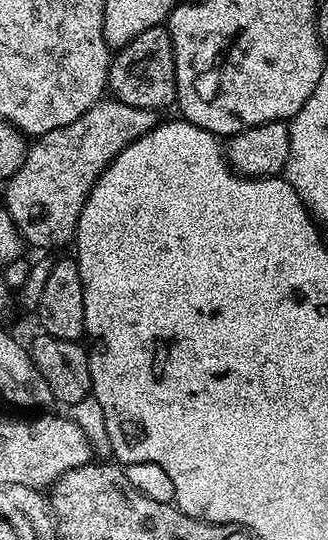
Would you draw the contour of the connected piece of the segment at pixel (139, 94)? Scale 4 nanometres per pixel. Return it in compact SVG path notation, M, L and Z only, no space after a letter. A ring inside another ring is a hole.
M164 25L151 27L118 49L108 72L108 87L114 99L134 108L160 111L176 103L175 55L172 38Z

